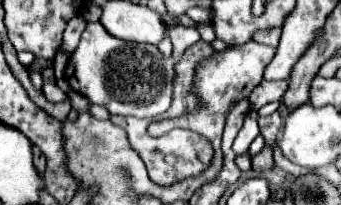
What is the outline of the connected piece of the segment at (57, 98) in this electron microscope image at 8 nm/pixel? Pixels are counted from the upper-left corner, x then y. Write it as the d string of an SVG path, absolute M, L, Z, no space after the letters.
M44 85L44 95L48 101L52 103L60 103L60 101L66 101L66 93L58 87L58 85Z

